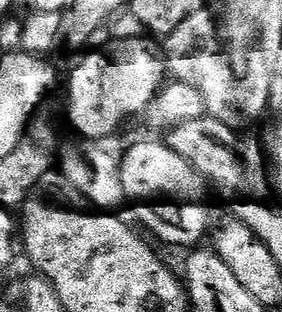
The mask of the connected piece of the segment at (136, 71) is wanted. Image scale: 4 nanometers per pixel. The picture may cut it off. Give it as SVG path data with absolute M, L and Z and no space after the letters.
M143 36L131 37L128 41L116 41L109 49L100 49L97 53L85 52L85 57L73 67L72 78L68 81L68 121L80 132L81 138L93 143L103 142L103 137L118 132L131 117L139 118L160 92L166 81L166 61L157 46L156 50L144 40Z

